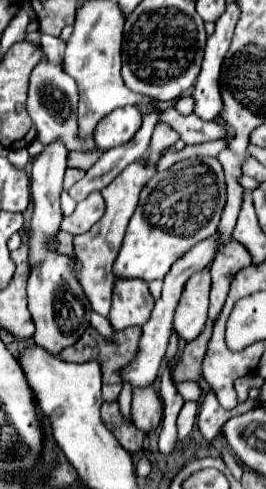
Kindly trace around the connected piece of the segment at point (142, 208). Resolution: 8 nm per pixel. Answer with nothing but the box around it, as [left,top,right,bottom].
[114,157,226,281]

